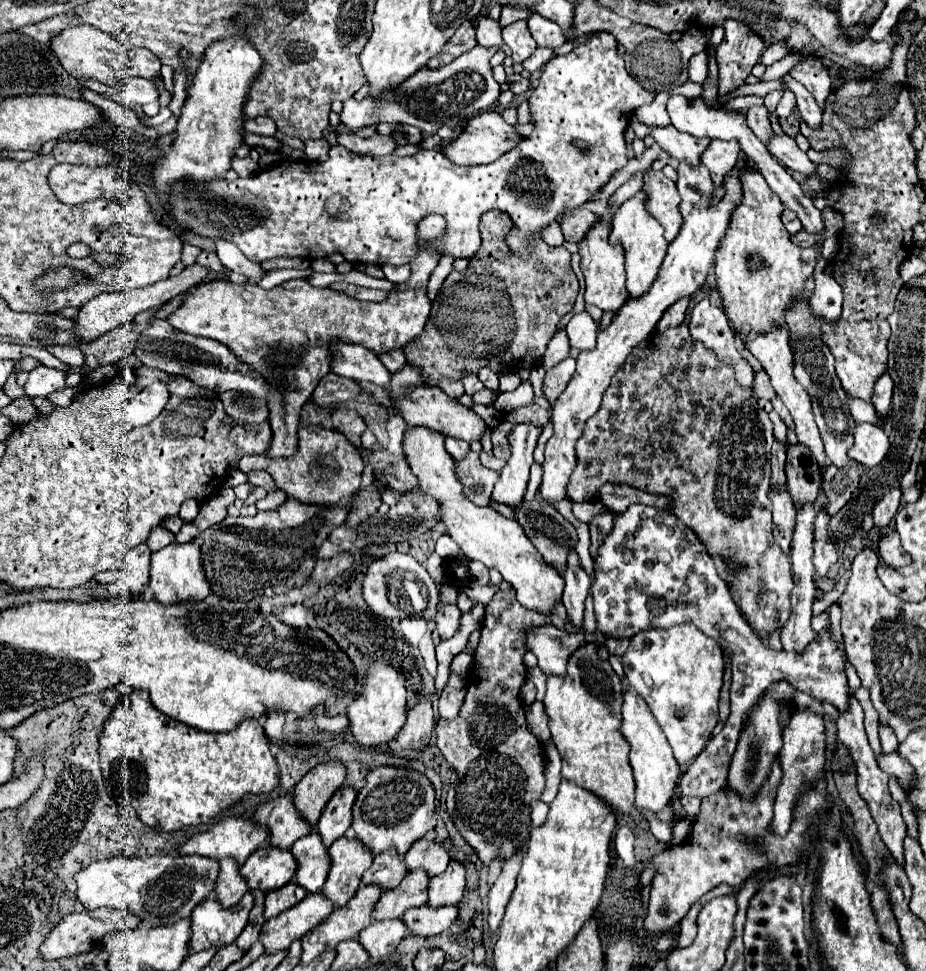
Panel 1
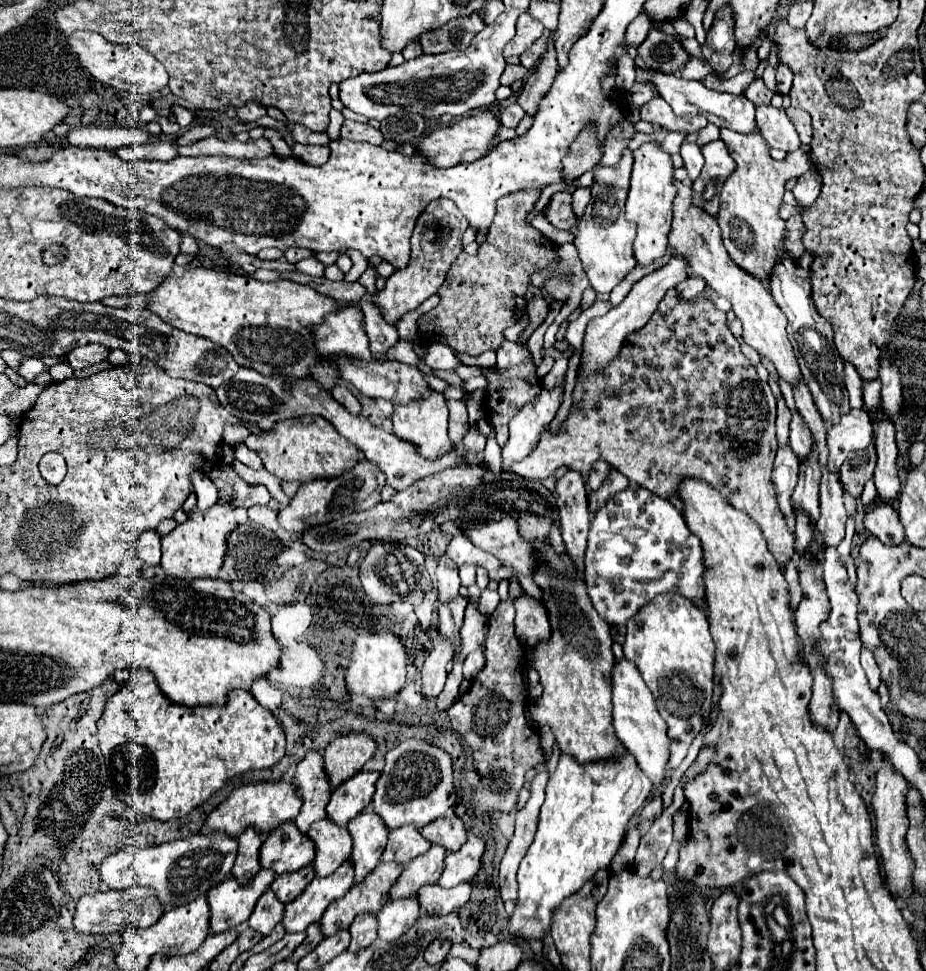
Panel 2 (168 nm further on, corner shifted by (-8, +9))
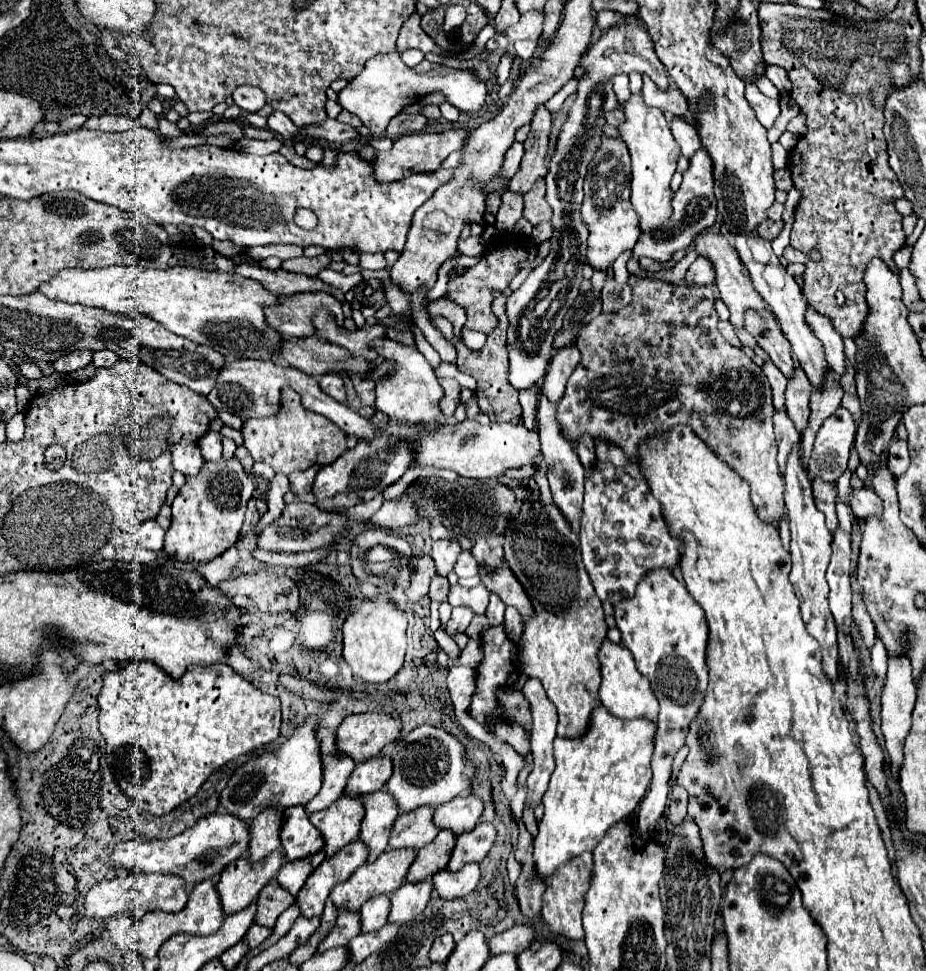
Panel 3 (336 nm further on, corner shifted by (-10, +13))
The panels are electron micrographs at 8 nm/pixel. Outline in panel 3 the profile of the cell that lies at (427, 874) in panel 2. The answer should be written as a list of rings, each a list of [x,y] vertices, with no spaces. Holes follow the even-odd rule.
[[[441,829],[439,835],[423,849],[417,851],[417,859],[409,867],[407,881],[417,883],[423,879],[433,877],[437,871],[445,869],[451,857],[451,851],[455,847],[455,835],[447,829]]]

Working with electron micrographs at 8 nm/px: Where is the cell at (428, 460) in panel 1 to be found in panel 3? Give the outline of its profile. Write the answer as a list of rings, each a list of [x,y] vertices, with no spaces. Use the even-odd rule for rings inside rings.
[[[375,339],[371,341],[371,349],[377,351],[385,361],[393,361],[393,367],[385,371],[385,377],[375,385],[375,409],[389,415],[391,419],[429,425],[435,423],[441,415],[439,399],[443,397],[443,389],[437,383],[433,367],[423,357],[423,353],[415,345],[401,345],[391,339]]]

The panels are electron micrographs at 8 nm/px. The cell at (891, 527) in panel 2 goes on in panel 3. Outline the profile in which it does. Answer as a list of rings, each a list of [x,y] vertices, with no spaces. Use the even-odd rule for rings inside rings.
[[[867,487],[849,491],[849,507],[855,517],[865,519],[867,515],[877,515],[883,511],[883,501]]]

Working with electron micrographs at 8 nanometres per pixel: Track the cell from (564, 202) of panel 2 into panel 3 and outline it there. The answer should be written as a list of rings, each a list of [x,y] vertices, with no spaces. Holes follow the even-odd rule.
[[[539,179],[539,183],[535,183],[535,187],[531,187],[531,191],[527,191],[523,195],[525,199],[525,209],[523,209],[523,217],[535,227],[543,221],[551,219],[551,207],[545,201],[545,181]]]

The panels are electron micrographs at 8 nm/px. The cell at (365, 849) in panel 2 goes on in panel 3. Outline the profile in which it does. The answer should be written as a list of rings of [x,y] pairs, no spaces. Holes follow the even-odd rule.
[[[375,791],[367,797],[363,797],[365,803],[365,817],[361,823],[359,839],[365,841],[369,847],[369,863],[373,863],[385,849],[389,841],[391,827],[399,815],[395,799],[387,791]]]

